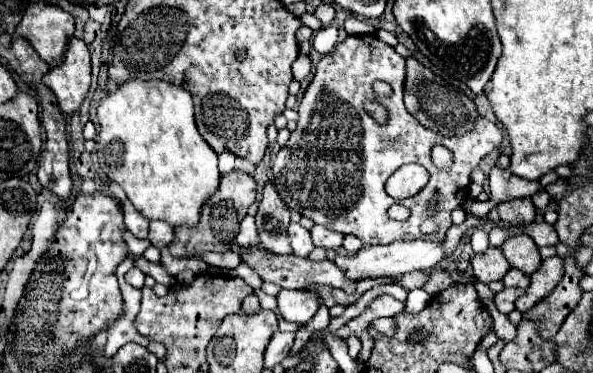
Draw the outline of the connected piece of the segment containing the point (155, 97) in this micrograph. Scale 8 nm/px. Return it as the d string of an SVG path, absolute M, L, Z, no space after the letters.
M128 80L104 96L96 108L100 132L96 136L96 154L100 168L110 180L116 180L128 200L148 220L166 220L172 226L188 224L196 226L202 204L216 190L220 182L216 152L208 148L208 142L200 138L194 122L192 96L174 84L164 80Z

